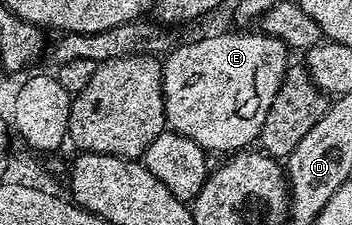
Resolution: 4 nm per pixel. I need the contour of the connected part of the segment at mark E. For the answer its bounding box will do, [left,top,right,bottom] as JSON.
[161,30,291,154]

